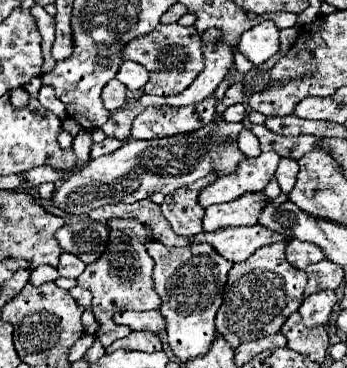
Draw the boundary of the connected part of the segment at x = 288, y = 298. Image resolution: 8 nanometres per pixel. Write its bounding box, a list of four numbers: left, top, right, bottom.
[216,240,308,346]

